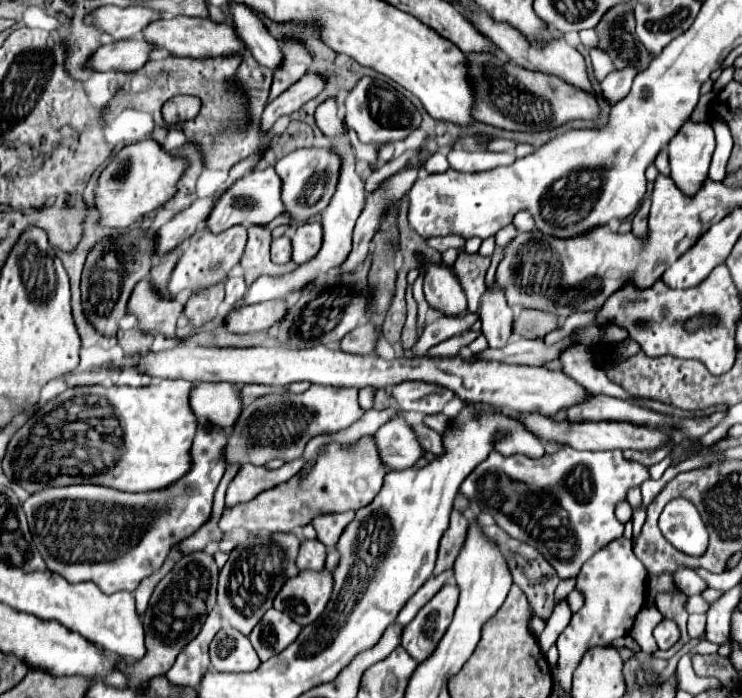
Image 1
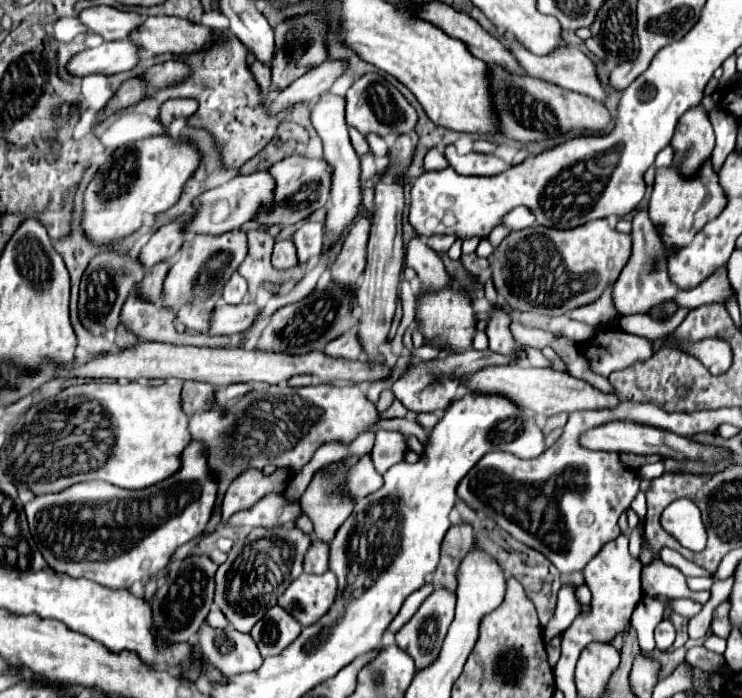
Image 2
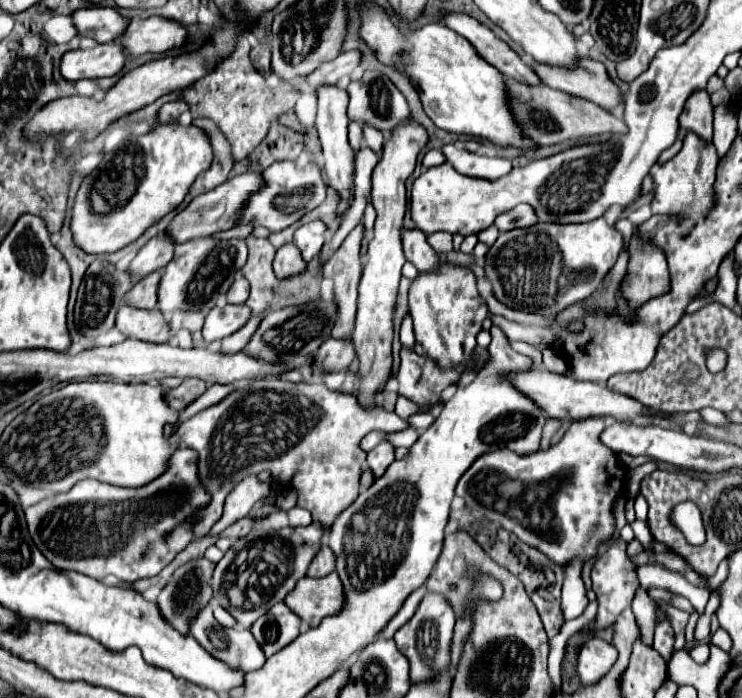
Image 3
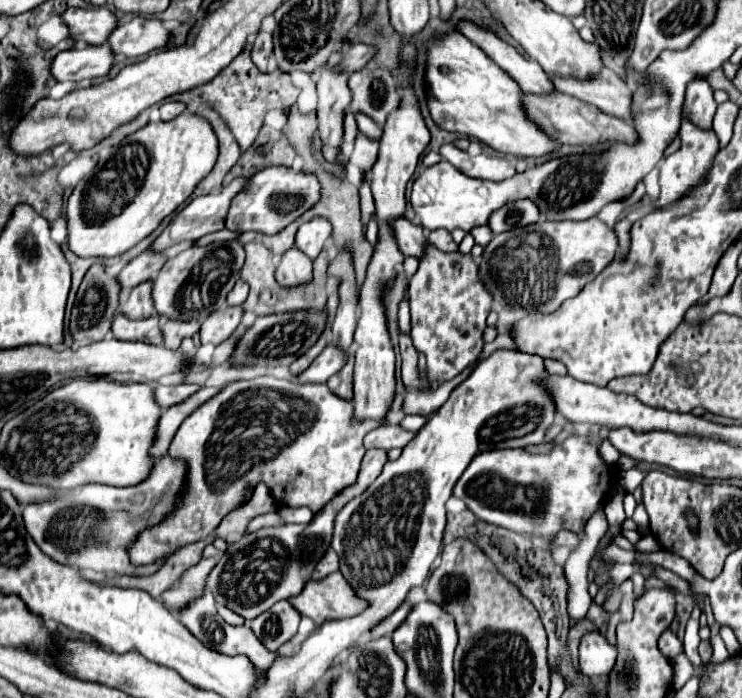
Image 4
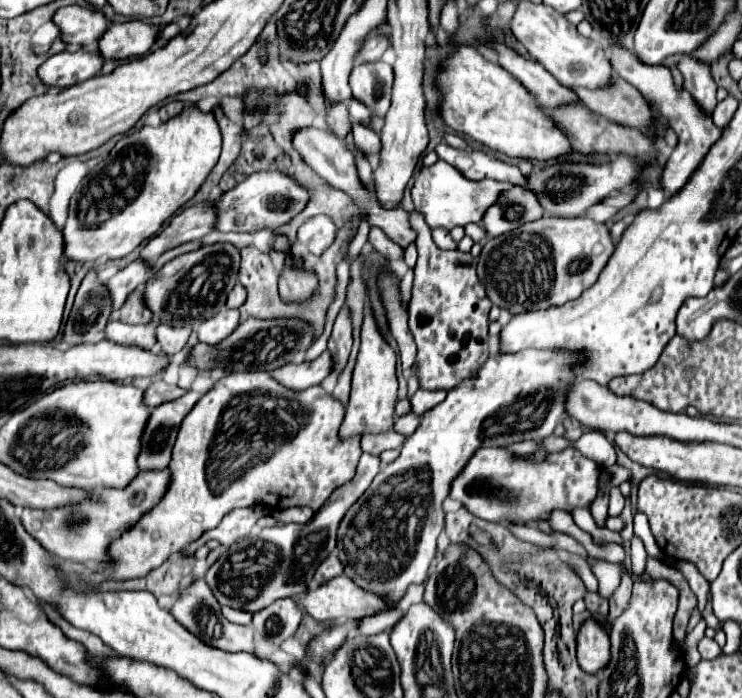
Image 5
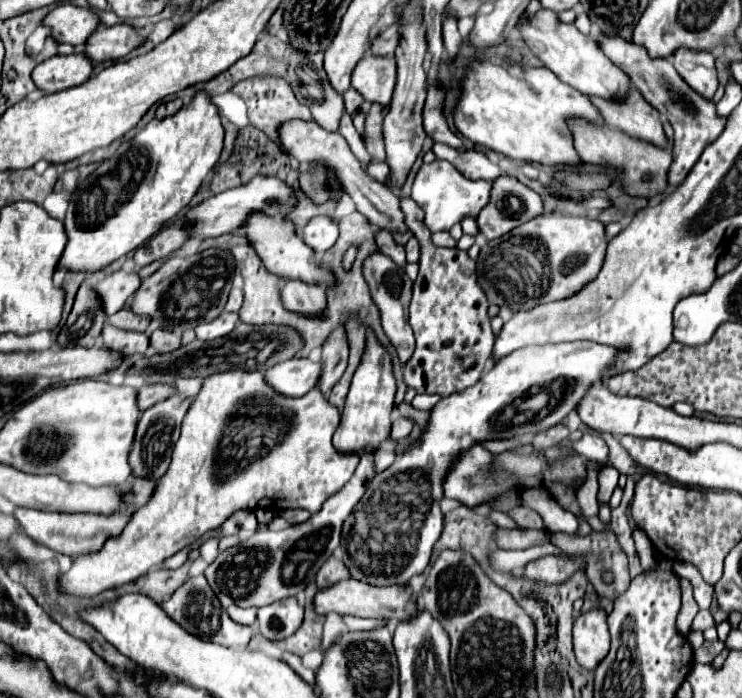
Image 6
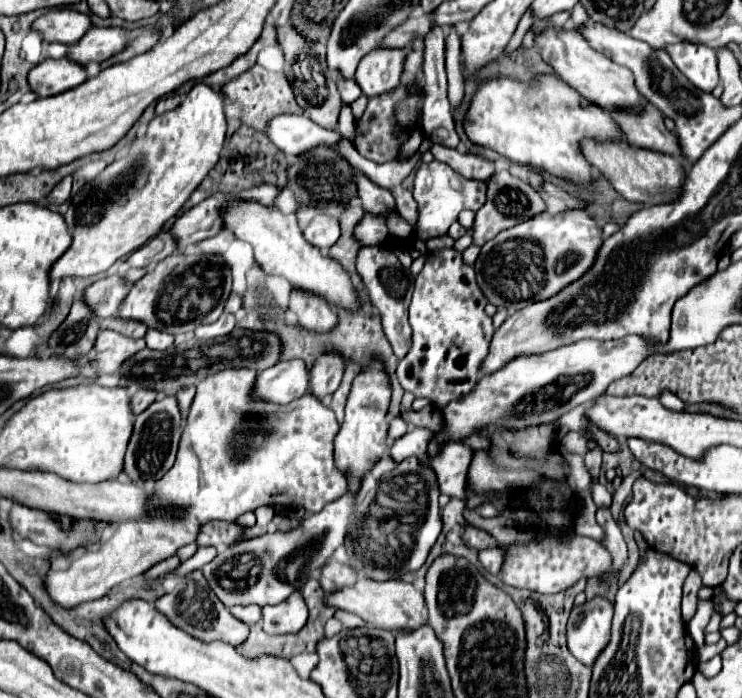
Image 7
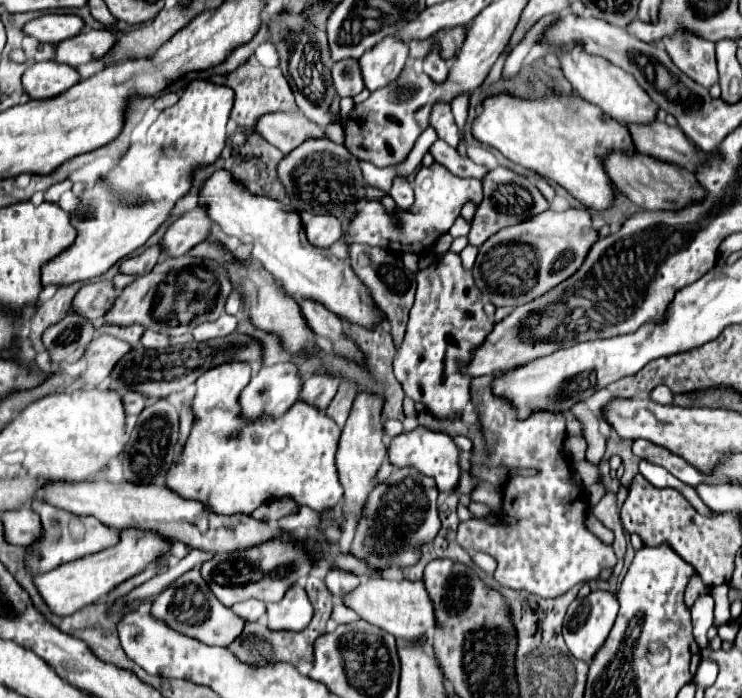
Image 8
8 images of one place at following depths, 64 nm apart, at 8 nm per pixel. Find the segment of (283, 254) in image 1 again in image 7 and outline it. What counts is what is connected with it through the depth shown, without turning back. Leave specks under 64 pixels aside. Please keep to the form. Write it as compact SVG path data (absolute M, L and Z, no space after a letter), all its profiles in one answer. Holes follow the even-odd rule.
M304 290L290 292L290 306L286 314L308 332L330 332L338 324L336 312L326 304L326 300Z

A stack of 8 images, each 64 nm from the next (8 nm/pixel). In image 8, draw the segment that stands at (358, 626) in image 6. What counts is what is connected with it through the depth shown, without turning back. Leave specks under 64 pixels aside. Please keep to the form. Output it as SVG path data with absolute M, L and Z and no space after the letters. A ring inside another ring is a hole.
M336 600L334 604L334 610L332 610L332 620L336 620L338 624L346 624L346 622L354 622L358 620L358 614L350 608L346 608L340 600Z

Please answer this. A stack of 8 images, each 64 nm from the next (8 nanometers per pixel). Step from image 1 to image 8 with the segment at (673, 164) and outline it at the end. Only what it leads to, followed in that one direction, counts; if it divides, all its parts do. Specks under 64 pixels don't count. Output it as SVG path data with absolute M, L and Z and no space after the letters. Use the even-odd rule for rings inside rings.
M676 32L674 36L666 36L662 42L672 62L694 82L702 84L704 88L710 88L718 82L716 54L710 40L690 36L690 32Z

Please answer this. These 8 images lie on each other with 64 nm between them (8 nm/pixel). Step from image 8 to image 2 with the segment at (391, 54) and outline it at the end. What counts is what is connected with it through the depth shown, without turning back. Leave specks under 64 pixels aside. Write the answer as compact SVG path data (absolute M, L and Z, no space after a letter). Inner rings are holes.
M370 72L356 80L346 92L346 122L348 126L358 128L364 136L368 132L376 132L382 138L390 138L412 132L418 122L418 116L416 110L408 104L408 100L398 92L398 88L394 88L384 76Z

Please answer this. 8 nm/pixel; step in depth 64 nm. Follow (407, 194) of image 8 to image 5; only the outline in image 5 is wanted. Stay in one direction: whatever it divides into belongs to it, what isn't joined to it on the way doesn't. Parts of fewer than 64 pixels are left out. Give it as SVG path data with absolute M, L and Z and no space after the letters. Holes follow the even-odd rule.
M412 210L408 212L410 226L416 232L416 246L418 246L418 262L414 266L414 286L412 286L412 300L410 308L410 332L418 344L416 356L416 374L422 390L452 390L462 380L470 380L470 376L478 374L482 362L488 360L488 312L492 302L488 300L484 286L476 276L476 262L468 252L460 250L440 250L430 236L430 228L424 224L422 214Z

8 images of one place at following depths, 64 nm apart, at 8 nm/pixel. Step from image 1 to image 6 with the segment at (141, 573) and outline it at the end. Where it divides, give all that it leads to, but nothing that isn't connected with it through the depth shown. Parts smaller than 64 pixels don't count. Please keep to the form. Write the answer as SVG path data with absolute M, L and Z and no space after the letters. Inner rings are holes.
M134 478L132 486L130 486L130 494L132 494L130 504L120 508L118 512L114 512L110 516L102 516L102 514L60 514L60 512L38 512L38 510L28 510L28 508L16 508L14 510L14 518L20 522L22 530L34 542L44 544L44 546L48 546L54 552L60 552L60 554L66 554L66 556L90 554L94 550L100 550L108 536L114 536L114 534L122 532L122 528L130 520L132 512L136 508L140 508L142 504L146 504L146 500L150 498L152 490L154 490L154 482Z

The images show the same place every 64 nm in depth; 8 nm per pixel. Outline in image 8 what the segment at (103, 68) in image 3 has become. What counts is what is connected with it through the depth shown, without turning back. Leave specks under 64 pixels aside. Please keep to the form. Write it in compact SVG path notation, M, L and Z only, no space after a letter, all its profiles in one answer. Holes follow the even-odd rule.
M48 60L32 64L22 76L22 86L30 98L52 98L72 88L78 80L80 76L74 68Z

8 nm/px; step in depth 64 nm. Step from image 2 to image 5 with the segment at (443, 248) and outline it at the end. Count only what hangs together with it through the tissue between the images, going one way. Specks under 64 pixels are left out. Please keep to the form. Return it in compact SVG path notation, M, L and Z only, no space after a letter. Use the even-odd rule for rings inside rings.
M442 228L440 230L432 230L432 238L434 238L438 248L456 248L456 242L452 240L448 230L442 230Z

